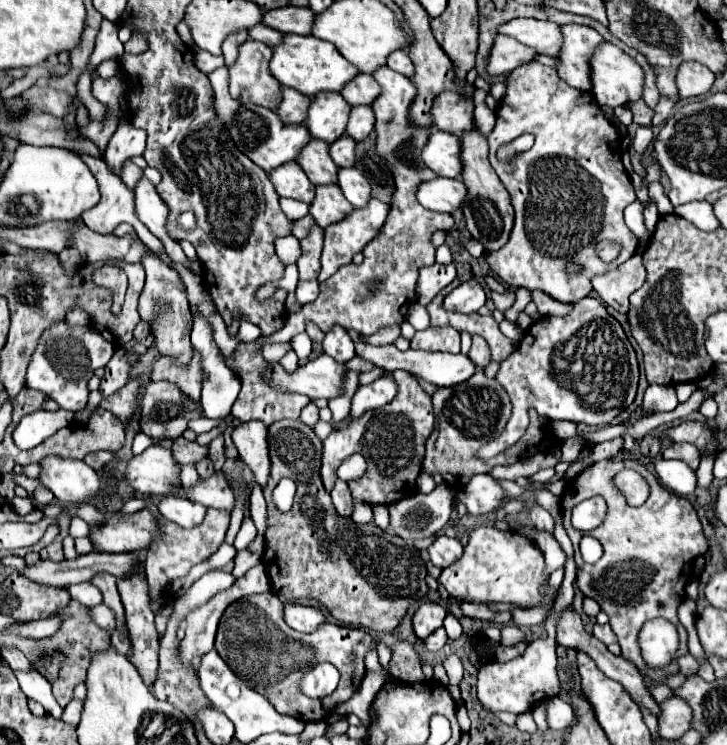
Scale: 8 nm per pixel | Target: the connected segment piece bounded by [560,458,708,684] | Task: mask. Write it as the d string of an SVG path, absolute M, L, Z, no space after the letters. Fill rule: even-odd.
M608 458L608 460L596 462L594 466L588 466L582 474L578 474L578 478L566 484L566 490L560 500L560 508L562 508L564 530L574 544L574 560L578 566L576 584L584 596L596 600L600 604L600 610L604 610L610 616L610 626L618 636L622 656L628 658L634 666L638 666L638 670L650 676L656 684L662 682L662 676L676 674L678 672L676 662L670 662L664 668L652 668L644 662L638 646L638 632L644 626L644 622L654 618L666 618L676 626L680 636L678 656L684 656L688 652L686 630L676 618L676 608L684 600L686 584L694 578L692 564L696 556L702 556L708 550L706 538L702 534L702 524L692 504L686 498L680 498L674 492L666 490L662 484L658 484L656 476L650 474L636 460ZM624 468L632 468L640 472L642 477L646 474L646 480L650 484L650 498L640 508L628 506L624 494L614 486L614 476ZM596 494L600 494L606 500L608 514L598 528L590 530L590 536L600 540L604 554L596 564L586 564L580 558L579 550L579 542L584 533L572 527L571 512L576 504Z

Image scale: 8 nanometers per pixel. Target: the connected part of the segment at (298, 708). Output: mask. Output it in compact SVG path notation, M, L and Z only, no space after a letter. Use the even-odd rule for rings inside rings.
M272 592L272 596L270 594L258 594L258 596L248 596L248 598L240 598L240 600L232 602L226 608L226 612L222 614L220 624L218 624L218 632L216 632L216 652L230 666L230 670L238 678L242 678L246 686L250 686L258 694L266 696L266 700L280 714L294 716L294 718L298 718L302 722L326 720L340 702L346 702L360 688L360 682L362 682L362 678L366 674L364 658L366 658L368 650L370 650L370 644L372 644L372 636L368 632L336 626L336 624L330 624L330 622L318 626L318 630L312 632L312 634L302 634L302 632L292 630L290 626L286 626L284 618L282 618L282 602L278 600L278 596L274 592ZM322 662L330 662L330 664L334 664L338 668L338 672L340 672L338 688L330 696L324 696L324 698L304 696L300 692L302 676L308 670L312 670L316 664L322 664Z

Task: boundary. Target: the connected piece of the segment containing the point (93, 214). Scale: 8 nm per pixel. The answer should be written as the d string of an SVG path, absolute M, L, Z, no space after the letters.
M80 154L80 158L88 164L90 172L96 176L98 188L100 188L100 196L102 196L100 202L98 202L92 210L86 210L86 212L82 214L82 222L84 222L92 232L98 232L98 234L112 234L114 228L116 228L118 224L128 222L128 224L132 224L132 226L136 228L138 236L144 240L146 246L150 246L154 252L164 252L164 244L162 244L158 238L154 238L154 236L148 232L148 228L138 220L136 210L134 210L134 194L124 186L124 182L120 180L120 176L112 174L112 172L106 168L106 164L102 162L102 160L98 160L98 158L90 156L90 154Z

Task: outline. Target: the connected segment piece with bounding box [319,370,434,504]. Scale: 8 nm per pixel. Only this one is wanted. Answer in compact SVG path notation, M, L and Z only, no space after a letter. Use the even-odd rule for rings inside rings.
M404 370L386 372L392 376L400 390L398 396L378 408L366 412L362 418L346 418L346 428L332 430L330 436L323 441L320 477L324 488L330 492L336 480L336 470L349 455L362 450L368 468L358 480L350 480L348 486L352 490L352 498L356 502L366 504L390 504L402 498L408 498L416 492L416 478L422 470L424 458L424 442L434 430L434 412L430 396L422 390L415 376ZM366 442L366 446L362 446Z

